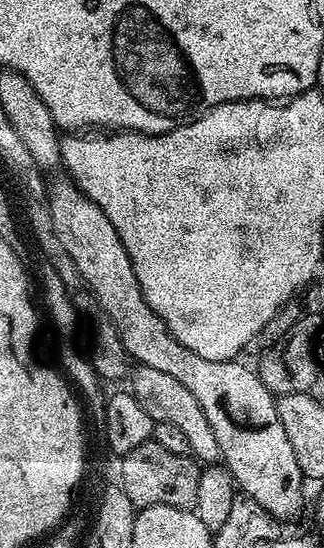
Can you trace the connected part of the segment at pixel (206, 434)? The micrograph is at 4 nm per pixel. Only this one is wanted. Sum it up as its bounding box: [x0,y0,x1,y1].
[130,366,220,465]

